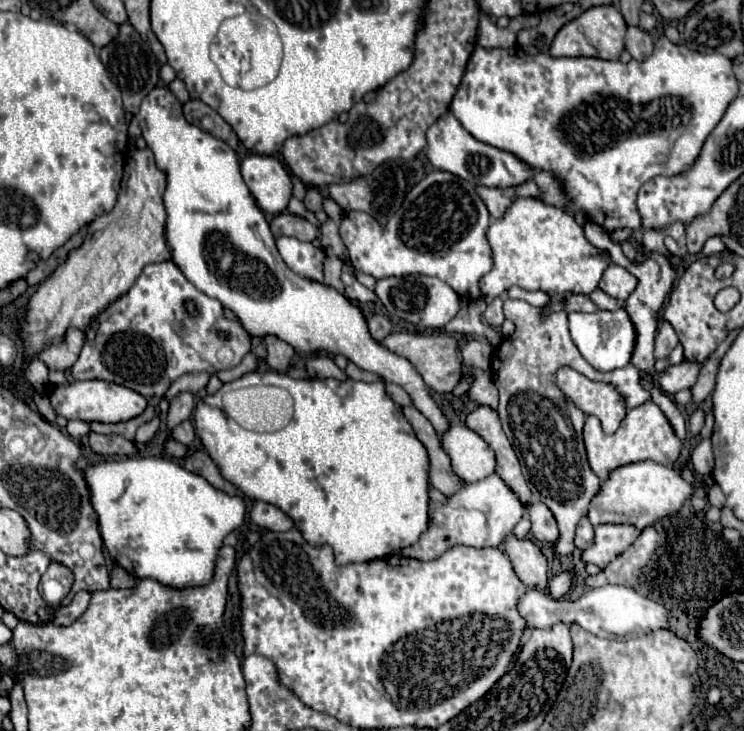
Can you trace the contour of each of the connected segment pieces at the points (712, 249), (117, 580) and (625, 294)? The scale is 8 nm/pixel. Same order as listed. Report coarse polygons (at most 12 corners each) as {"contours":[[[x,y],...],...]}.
{"contours":[[[720,237],[708,239],[704,255],[716,255],[728,251]],[[122,567],[112,569],[114,589],[132,589],[136,579]],[[610,263],[598,289],[626,301],[638,279],[624,267]]]}

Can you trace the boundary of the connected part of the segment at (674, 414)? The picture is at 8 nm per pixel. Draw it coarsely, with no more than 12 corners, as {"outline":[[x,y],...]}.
{"outline":[[650,379],[642,385],[652,393],[652,401],[674,425],[676,437],[686,437],[684,417],[666,393]]}

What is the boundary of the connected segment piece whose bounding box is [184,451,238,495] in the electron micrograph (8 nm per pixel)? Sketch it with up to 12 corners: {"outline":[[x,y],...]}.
{"outline":[[204,451],[186,457],[184,467],[200,473],[212,487],[228,495],[238,489],[220,475]]}

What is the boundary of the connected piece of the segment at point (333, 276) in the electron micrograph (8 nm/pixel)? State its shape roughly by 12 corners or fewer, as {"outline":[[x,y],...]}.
{"outline":[[326,257],[324,285],[344,293],[342,261]]}

